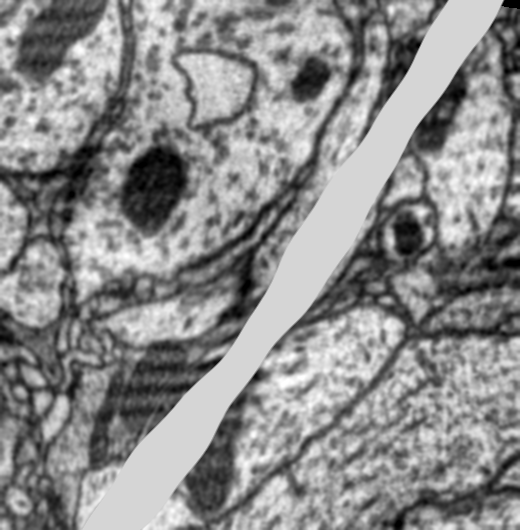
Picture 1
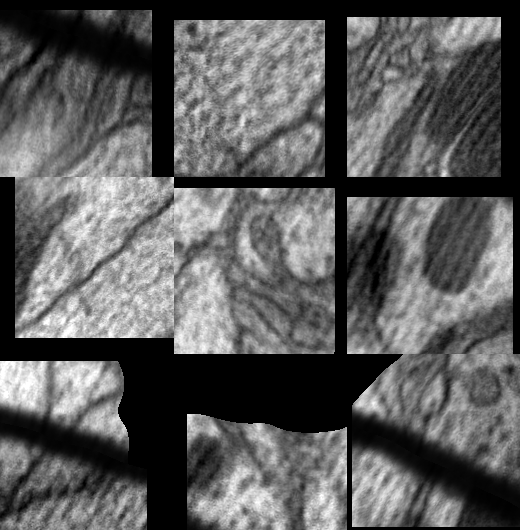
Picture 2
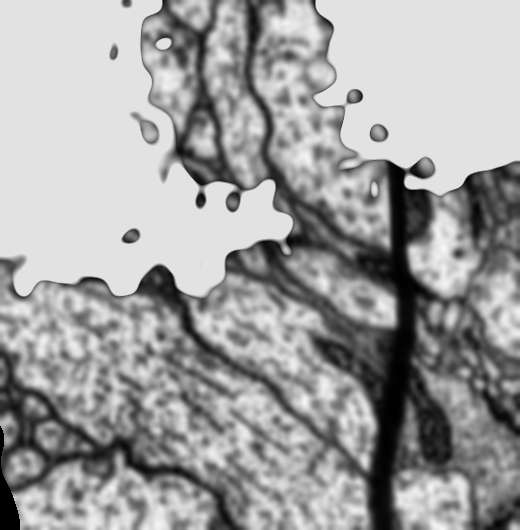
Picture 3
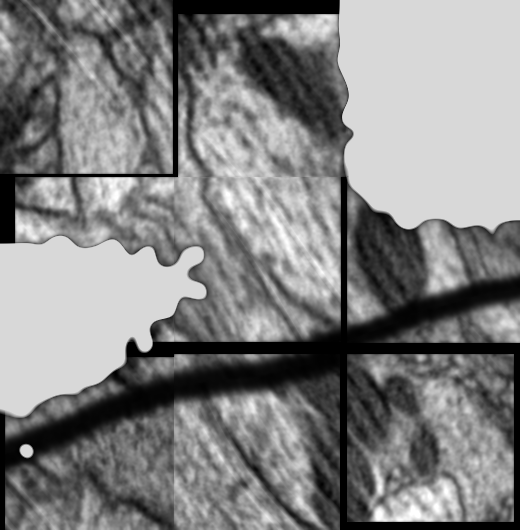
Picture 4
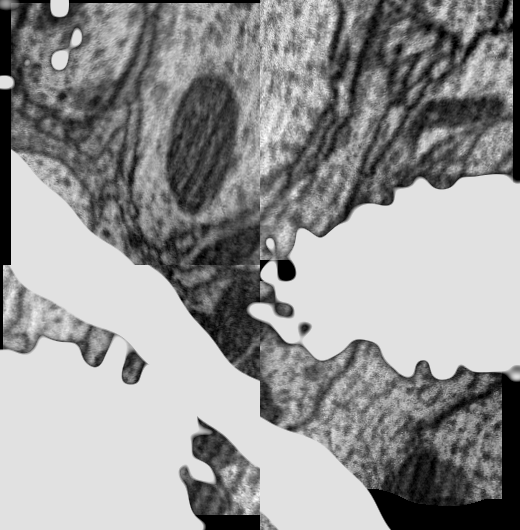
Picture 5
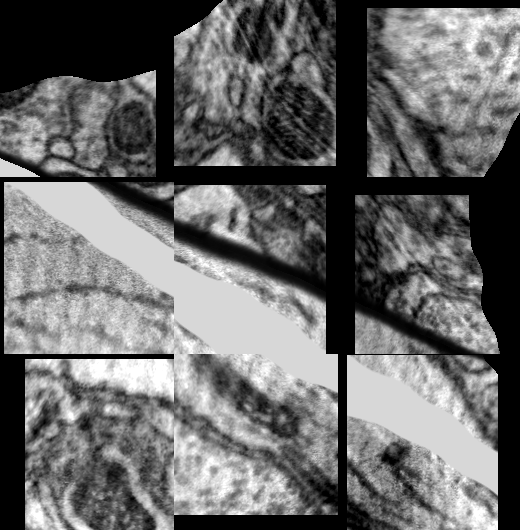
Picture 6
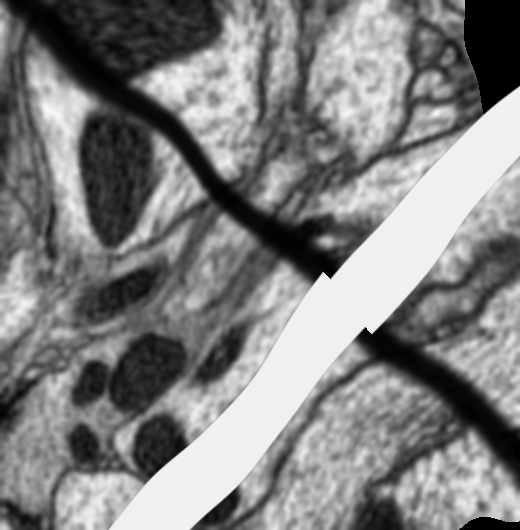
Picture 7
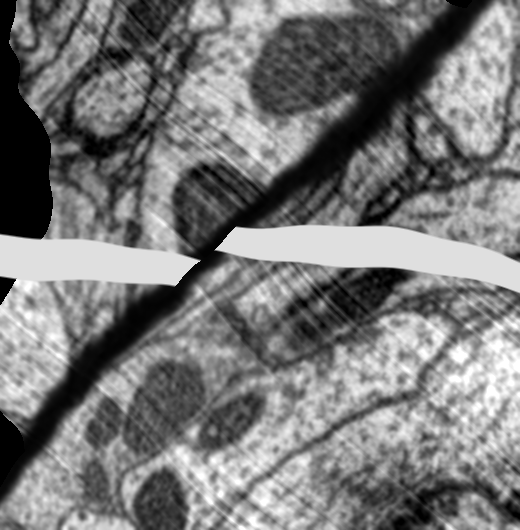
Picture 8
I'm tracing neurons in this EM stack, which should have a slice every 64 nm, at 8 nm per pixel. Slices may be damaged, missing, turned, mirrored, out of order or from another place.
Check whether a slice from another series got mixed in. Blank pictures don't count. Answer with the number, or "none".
6

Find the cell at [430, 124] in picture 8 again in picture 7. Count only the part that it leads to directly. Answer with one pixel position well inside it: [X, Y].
[320, 149]

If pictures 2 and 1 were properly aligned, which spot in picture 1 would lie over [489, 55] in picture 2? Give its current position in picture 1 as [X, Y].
[170, 351]

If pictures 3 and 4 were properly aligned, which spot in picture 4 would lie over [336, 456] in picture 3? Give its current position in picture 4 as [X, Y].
[260, 489]

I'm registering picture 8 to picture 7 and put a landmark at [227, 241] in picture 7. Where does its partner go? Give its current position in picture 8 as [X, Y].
[267, 300]

